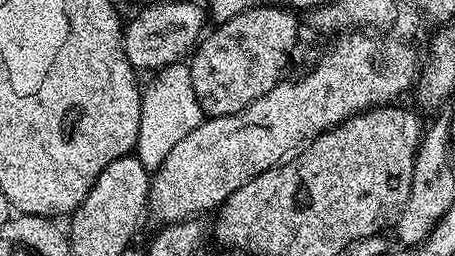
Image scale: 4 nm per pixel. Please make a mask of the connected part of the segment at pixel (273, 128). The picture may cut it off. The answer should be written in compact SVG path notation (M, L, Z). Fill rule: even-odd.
M373 33L338 34L326 42L329 44L326 45L325 52L314 61L313 68L306 75L301 75L298 79L289 79L290 77L282 78L281 82L276 83L267 93L263 93L263 97L251 101L251 105L247 105L247 109L239 109L239 113L202 118L201 123L196 129L192 133L187 133L187 137L183 137L183 141L179 141L179 145L175 145L175 149L171 149L171 153L167 153L167 161L163 161L163 165L159 165L159 169L152 172L151 182L149 184L148 214L150 216L154 215L159 221L158 224L164 225L167 223L178 223L184 219L204 216L204 211L210 211L210 213L216 212L221 204L227 201L227 197L231 197L231 193L235 193L235 189L243 189L243 185L247 185L247 181L251 181L251 177L259 177L259 173L267 173L267 169L277 166L278 163L286 162L294 152L304 147L316 135L321 135L325 131L331 130L335 125L347 121L351 116L359 114L360 111L370 111L372 107L384 107L386 105L396 104L400 100L397 98L408 87L410 90L416 84L419 74L419 62L417 63L417 51L411 44L404 43L401 39L385 38L389 37L378 37Z

